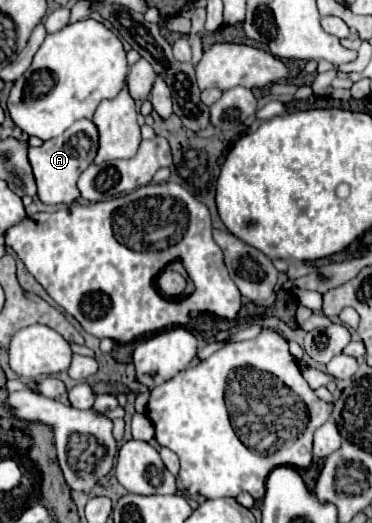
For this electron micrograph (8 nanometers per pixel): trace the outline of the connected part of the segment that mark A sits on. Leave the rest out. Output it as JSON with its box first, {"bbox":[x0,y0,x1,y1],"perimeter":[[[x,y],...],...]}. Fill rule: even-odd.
{"bbox":[29,119,97,205],"perimeter":[[[89,119],[75,121],[63,135],[45,141],[41,147],[29,147],[29,163],[37,181],[37,197],[47,205],[73,203],[79,199],[77,179],[93,163],[97,153],[97,127]]]}

